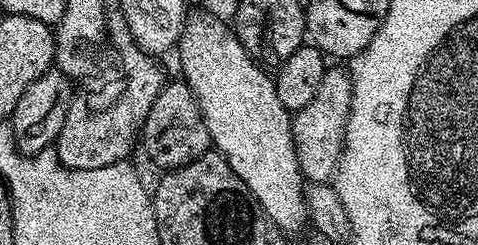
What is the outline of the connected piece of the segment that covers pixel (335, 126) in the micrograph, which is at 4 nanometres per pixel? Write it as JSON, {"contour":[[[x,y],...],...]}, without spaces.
{"contour":[[[334,64],[329,67],[320,88],[304,104],[302,110],[293,111],[290,127],[292,140],[298,157],[298,168],[307,183],[329,183],[338,173],[338,161],[342,158],[342,147],[346,144],[346,125],[352,108],[354,85],[349,69]]]}

